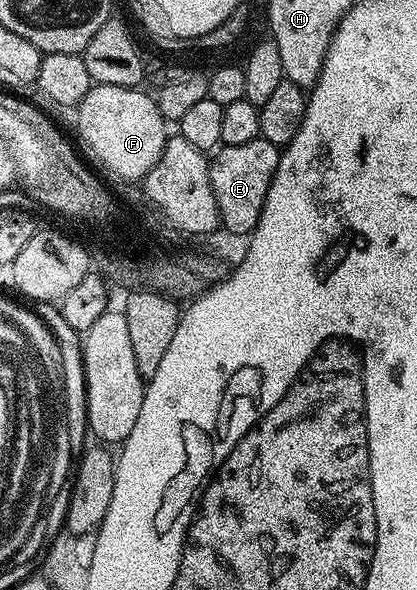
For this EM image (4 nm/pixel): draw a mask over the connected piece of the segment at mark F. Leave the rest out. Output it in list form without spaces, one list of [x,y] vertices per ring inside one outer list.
[[[95,84],[77,106],[79,136],[91,151],[92,158],[113,175],[136,182],[142,181],[147,172],[153,170],[169,139],[169,124],[159,112],[156,97],[139,91],[143,90]]]

